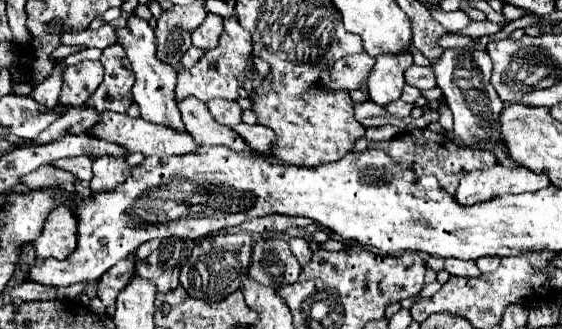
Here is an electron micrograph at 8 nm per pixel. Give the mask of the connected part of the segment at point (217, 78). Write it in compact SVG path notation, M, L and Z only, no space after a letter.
M227 16L223 18L223 34L219 40L219 46L213 48L211 52L207 52L191 70L181 70L179 72L179 80L177 80L177 88L175 88L175 96L177 100L191 96L197 96L201 102L207 102L211 98L223 98L223 100L235 100L239 98L239 86L237 86L237 74L241 74L243 70L249 70L251 78L251 68L249 68L249 56L251 54L251 36L245 28L241 28L241 24L237 22L235 16Z

